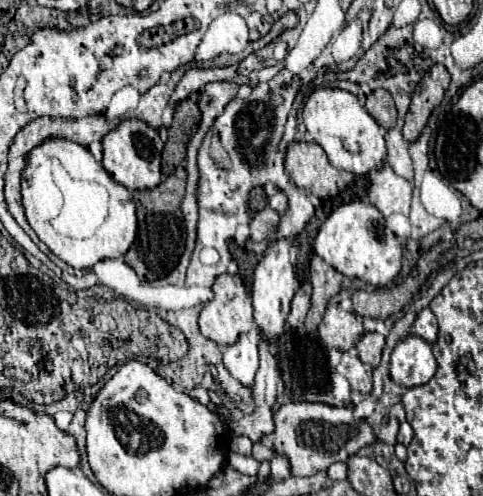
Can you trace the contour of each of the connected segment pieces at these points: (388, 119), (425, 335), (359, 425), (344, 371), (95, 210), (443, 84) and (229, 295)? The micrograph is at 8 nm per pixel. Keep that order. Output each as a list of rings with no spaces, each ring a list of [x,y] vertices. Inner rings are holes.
[[[385,88],[373,90],[365,100],[365,110],[383,126],[391,128],[397,120],[397,108],[393,102],[393,96]]]
[[[423,308],[417,314],[417,318],[413,322],[413,332],[417,336],[421,336],[423,340],[427,340],[429,344],[433,344],[437,340],[437,318],[431,312],[431,308]]]
[[[289,402],[289,404],[281,404],[279,410],[275,410],[273,420],[275,420],[275,430],[271,434],[265,434],[263,440],[267,444],[271,444],[275,454],[283,454],[289,464],[291,464],[291,472],[293,476],[313,476],[319,470],[327,470],[333,462],[343,462],[349,454],[355,454],[359,448],[369,446],[375,442],[375,432],[373,428],[365,422],[365,420],[355,420],[353,416],[355,406],[347,404],[347,406],[329,406],[325,402]]]
[[[343,352],[337,372],[349,380],[353,390],[359,390],[363,394],[371,392],[371,370],[359,360],[359,356],[351,356],[349,352]]]
[[[47,136],[25,156],[25,162],[27,164],[21,172],[21,204],[31,228],[55,256],[73,268],[91,268],[103,258],[119,258],[129,250],[137,234],[133,196],[125,186],[117,184],[107,174],[103,164],[93,158],[89,148],[69,138]]]
[[[435,64],[435,66],[431,66],[431,70],[425,72],[425,76],[421,78],[421,82],[413,94],[407,116],[405,116],[403,138],[407,142],[413,142],[419,138],[423,126],[427,124],[427,120],[431,116],[431,110],[443,100],[447,86],[449,86],[449,72],[445,66]]]
[[[219,274],[213,284],[215,298],[209,300],[201,314],[199,314],[199,328],[201,334],[217,344],[233,344],[239,334],[249,332],[253,328],[253,306],[251,298],[243,286],[243,280],[239,274]]]

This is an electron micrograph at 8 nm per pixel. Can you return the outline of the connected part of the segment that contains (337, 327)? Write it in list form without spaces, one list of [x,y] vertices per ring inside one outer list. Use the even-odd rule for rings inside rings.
[[[329,304],[323,320],[317,328],[319,338],[327,348],[337,350],[349,350],[357,344],[357,338],[363,334],[363,324],[357,320],[353,312],[343,310],[339,304]]]

